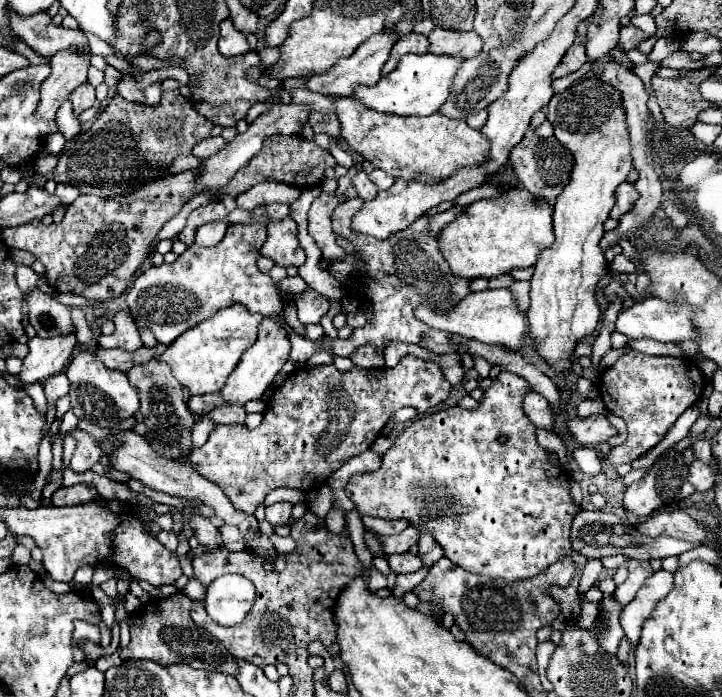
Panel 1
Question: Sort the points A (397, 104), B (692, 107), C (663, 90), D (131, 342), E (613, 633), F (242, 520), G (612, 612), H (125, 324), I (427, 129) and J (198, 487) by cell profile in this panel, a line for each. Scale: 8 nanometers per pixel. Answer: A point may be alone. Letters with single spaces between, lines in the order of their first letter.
A
B C
D H
E G
F J
I

